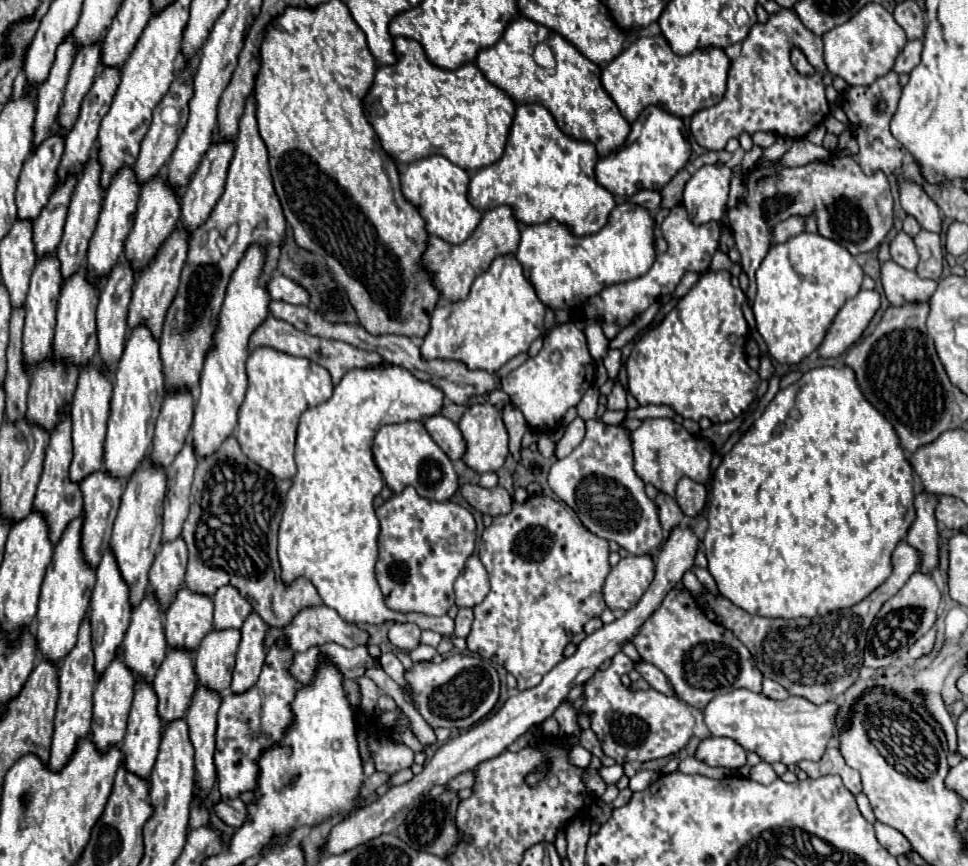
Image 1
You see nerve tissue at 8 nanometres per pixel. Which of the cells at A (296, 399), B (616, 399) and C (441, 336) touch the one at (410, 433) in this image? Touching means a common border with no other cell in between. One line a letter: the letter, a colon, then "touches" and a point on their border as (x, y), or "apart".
A: apart
B: apart
C: apart

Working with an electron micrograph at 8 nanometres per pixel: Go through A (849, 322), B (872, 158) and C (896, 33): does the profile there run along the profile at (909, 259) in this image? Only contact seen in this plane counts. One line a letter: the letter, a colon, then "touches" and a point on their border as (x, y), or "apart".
A: apart
B: apart
C: apart

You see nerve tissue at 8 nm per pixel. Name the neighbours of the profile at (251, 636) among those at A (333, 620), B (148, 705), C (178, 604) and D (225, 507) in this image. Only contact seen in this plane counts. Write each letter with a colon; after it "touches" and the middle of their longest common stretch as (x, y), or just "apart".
A: touches (265, 638)
B: apart
C: apart
D: touches (261, 618)

